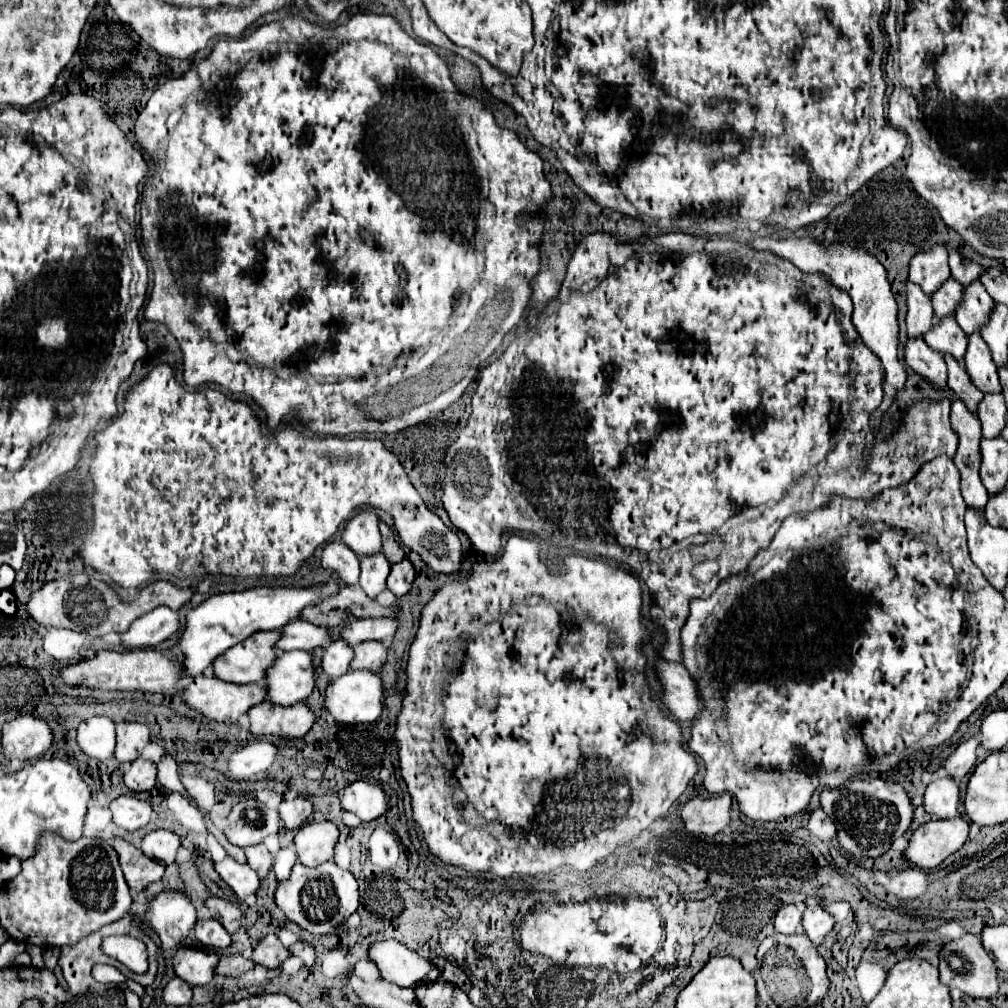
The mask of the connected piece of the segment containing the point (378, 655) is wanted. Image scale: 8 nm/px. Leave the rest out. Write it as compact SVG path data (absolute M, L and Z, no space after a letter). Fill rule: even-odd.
M364 642L356 644L354 658L350 662L350 670L368 670L378 672L386 662L386 646L382 642Z

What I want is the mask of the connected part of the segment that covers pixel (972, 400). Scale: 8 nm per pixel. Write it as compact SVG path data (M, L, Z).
M944 356L944 358L948 364L948 386L950 386L950 390L954 392L956 398L960 398L966 404L966 408L972 414L976 414L976 408L982 402L984 394L972 384L972 380L968 380L966 368L958 360L952 360L952 356Z

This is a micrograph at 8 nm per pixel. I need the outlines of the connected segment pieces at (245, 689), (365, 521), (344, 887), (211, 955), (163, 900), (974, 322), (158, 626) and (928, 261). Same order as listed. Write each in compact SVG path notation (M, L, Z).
M212 665L206 667L200 676L194 676L188 680L182 688L182 700L186 702L188 708L200 712L202 716L214 720L214 722L238 722L240 716L252 708L252 704L258 704L260 700L266 700L264 696L264 684L254 682L254 684L230 684L214 676Z
M370 510L356 514L346 524L346 528L342 532L342 540L360 558L380 552L382 540L380 540L380 532L378 532L378 516Z
M332 860L316 868L304 868L300 862L296 862L290 878L280 882L276 888L276 906L290 922L298 924L310 934L330 934L334 928L342 926L352 912L356 912L358 882L350 870L338 868Z
M180 946L174 954L174 972L178 978L196 984L206 984L214 978L214 968L218 964L218 954L210 950Z
M182 892L158 894L147 911L143 922L160 936L162 950L181 944L196 924L196 908Z
M976 280L972 288L964 288L964 304L960 304L954 318L960 324L960 328L970 336L974 332L980 332L980 328L990 322L992 310L994 300L988 296L982 282Z
M156 608L140 618L136 618L126 634L120 634L120 644L124 648L148 648L168 640L180 630L180 618L170 608Z
M942 244L916 254L910 262L910 280L918 284L926 296L932 296L948 278L948 252Z

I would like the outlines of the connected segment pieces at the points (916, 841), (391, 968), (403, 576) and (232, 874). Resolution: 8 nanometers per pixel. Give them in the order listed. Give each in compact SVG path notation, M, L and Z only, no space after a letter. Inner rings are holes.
M960 816L950 820L930 820L912 832L902 858L910 864L934 870L968 840L968 822Z
M396 940L376 942L370 948L370 958L378 966L384 980L402 988L418 988L422 982L440 982L442 972L418 952L408 950Z
M404 558L402 562L392 564L390 574L388 574L388 580L386 580L386 586L388 586L388 590L396 598L400 598L400 596L404 596L410 590L412 580L414 580L414 568L412 568L410 560Z
M226 856L222 862L216 862L214 868L220 874L220 878L234 890L234 894L240 900L254 894L260 886L260 880L258 880L256 872L248 864L236 862L232 856Z

